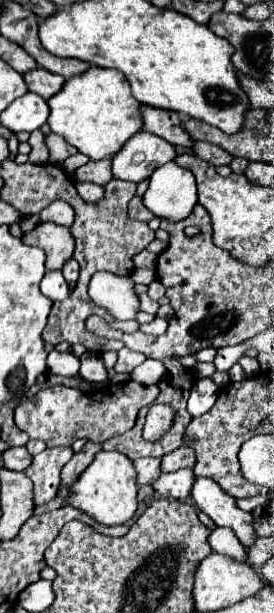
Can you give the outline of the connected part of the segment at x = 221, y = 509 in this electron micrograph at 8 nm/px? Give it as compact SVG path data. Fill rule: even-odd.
M197 476L195 486L191 490L191 498L197 510L207 514L217 526L231 528L243 546L249 548L253 544L255 530L253 530L251 514L237 508L235 498L223 492L217 482L211 482L211 478Z

